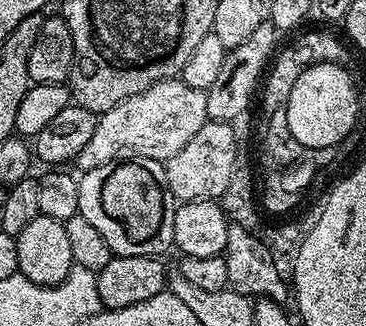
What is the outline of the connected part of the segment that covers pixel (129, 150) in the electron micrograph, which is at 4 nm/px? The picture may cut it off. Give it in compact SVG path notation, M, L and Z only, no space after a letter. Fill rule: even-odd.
M175 77L165 78L135 96L127 96L127 100L98 117L95 133L75 160L76 169L84 172L103 168L103 164L125 158L150 158L163 164L203 128L209 118L205 95L206 91L191 88L180 77Z

